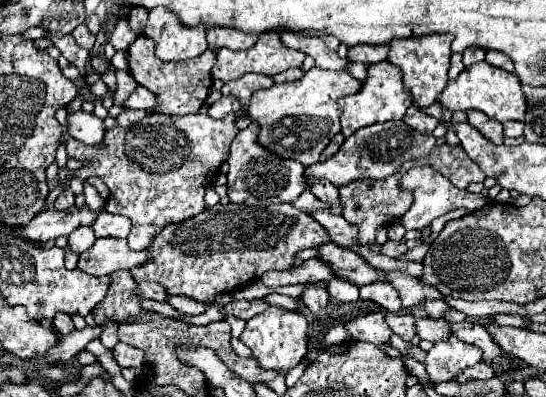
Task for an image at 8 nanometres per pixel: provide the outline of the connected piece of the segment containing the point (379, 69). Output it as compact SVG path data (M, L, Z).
M389 61L371 65L369 77L363 83L363 91L359 91L355 95L349 95L349 97L343 97L339 101L339 105L343 109L343 113L341 113L341 127L343 127L341 133L345 137L349 137L361 127L367 127L367 125L373 125L373 123L385 123L385 121L391 121L391 119L403 119L403 115L405 115L405 111L411 103L413 103L413 99L411 99L411 93L403 87L399 67L391 65Z

